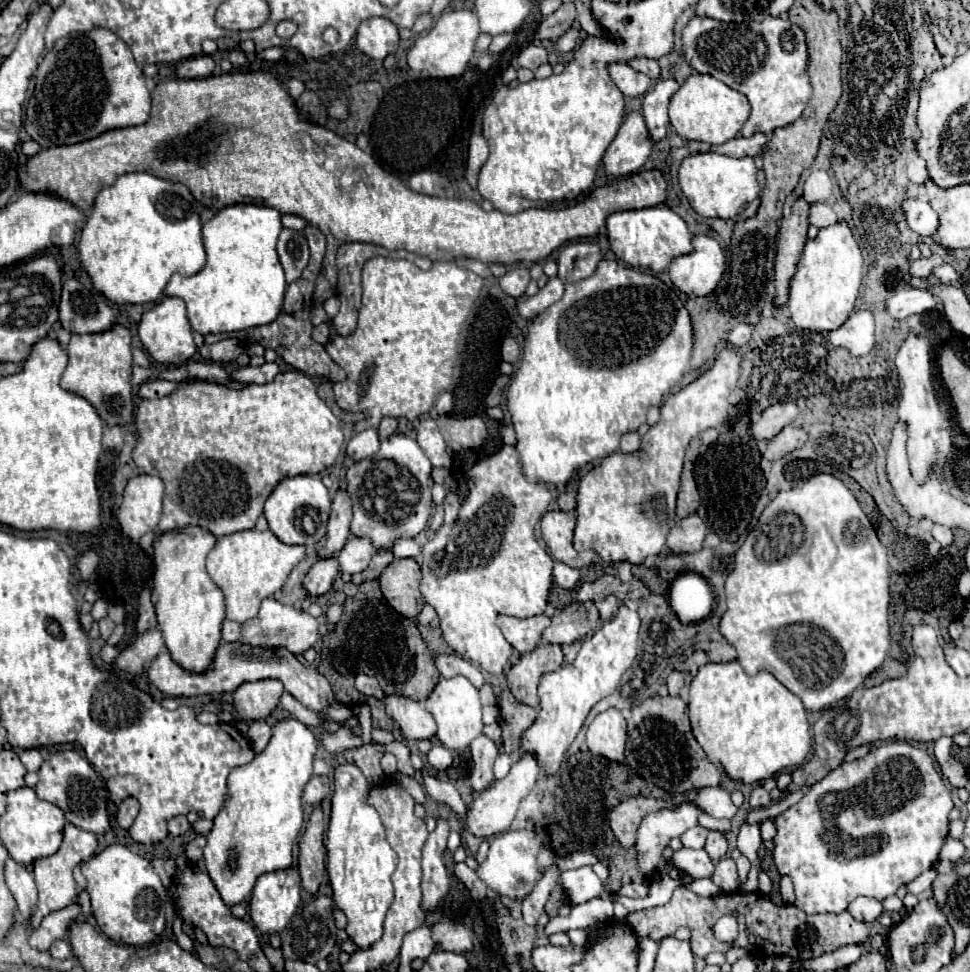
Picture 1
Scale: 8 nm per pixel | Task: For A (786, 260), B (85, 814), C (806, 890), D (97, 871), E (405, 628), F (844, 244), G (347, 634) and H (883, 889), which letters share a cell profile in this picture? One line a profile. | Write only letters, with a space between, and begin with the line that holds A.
A
B
C H
D
E G
F

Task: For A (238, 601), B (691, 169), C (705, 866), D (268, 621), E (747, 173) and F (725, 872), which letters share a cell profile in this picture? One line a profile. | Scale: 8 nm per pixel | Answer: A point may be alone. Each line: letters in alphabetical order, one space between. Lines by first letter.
A
B E
C
D
F

